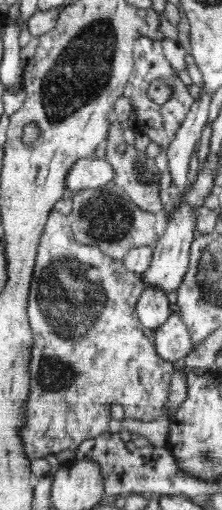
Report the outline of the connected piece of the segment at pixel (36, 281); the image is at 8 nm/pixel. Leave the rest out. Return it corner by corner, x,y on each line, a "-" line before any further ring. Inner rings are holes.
55,209
51,211
38,245
37,259
28,297
28,320
30,321
34,342
31,348
31,359
28,369
31,374
30,390
23,404
25,416
27,417
24,418
26,422
18,431
18,435
20,435
23,444
25,457
29,461
33,461
33,459
45,459
47,455
53,455
59,453
59,451
65,451
65,449
75,451
85,439
97,437
97,435
107,432
109,421
112,418
112,405
122,405
126,418
139,419
139,421
147,423
155,421
160,416
164,416
166,413
165,403
167,403
169,393
171,393
171,379
173,379
174,365
169,360
159,357
153,338
146,337
143,334
143,324
137,315
136,303
146,286
141,275
129,272
125,268
123,261
108,257
98,247
81,245
75,240
75,236
73,236
67,216

